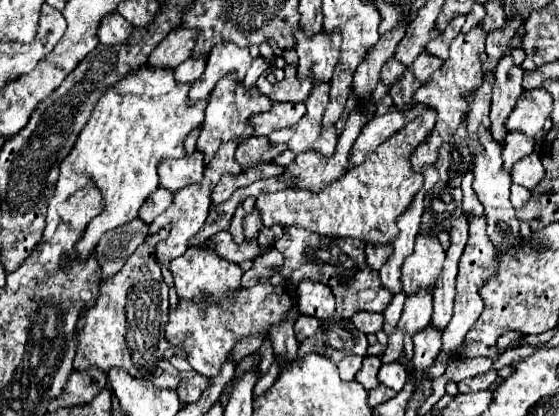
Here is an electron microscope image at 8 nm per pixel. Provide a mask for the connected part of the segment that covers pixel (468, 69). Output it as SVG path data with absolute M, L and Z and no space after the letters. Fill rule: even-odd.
M474 27L470 33L466 35L458 35L452 45L450 45L450 59L430 77L428 83L424 83L414 99L422 99L424 103L432 105L438 113L438 121L434 131L430 133L430 137L412 153L412 165L416 173L422 173L426 163L434 163L438 157L438 149L440 145L444 145L444 141L448 141L448 137L452 137L452 133L456 133L460 121L464 121L466 113L468 113L468 95L472 95L476 89L480 89L482 81L484 81L484 73L482 73L482 61L480 55L484 53L484 39L486 35L482 33L480 27ZM420 159L424 159L424 163L420 163Z

